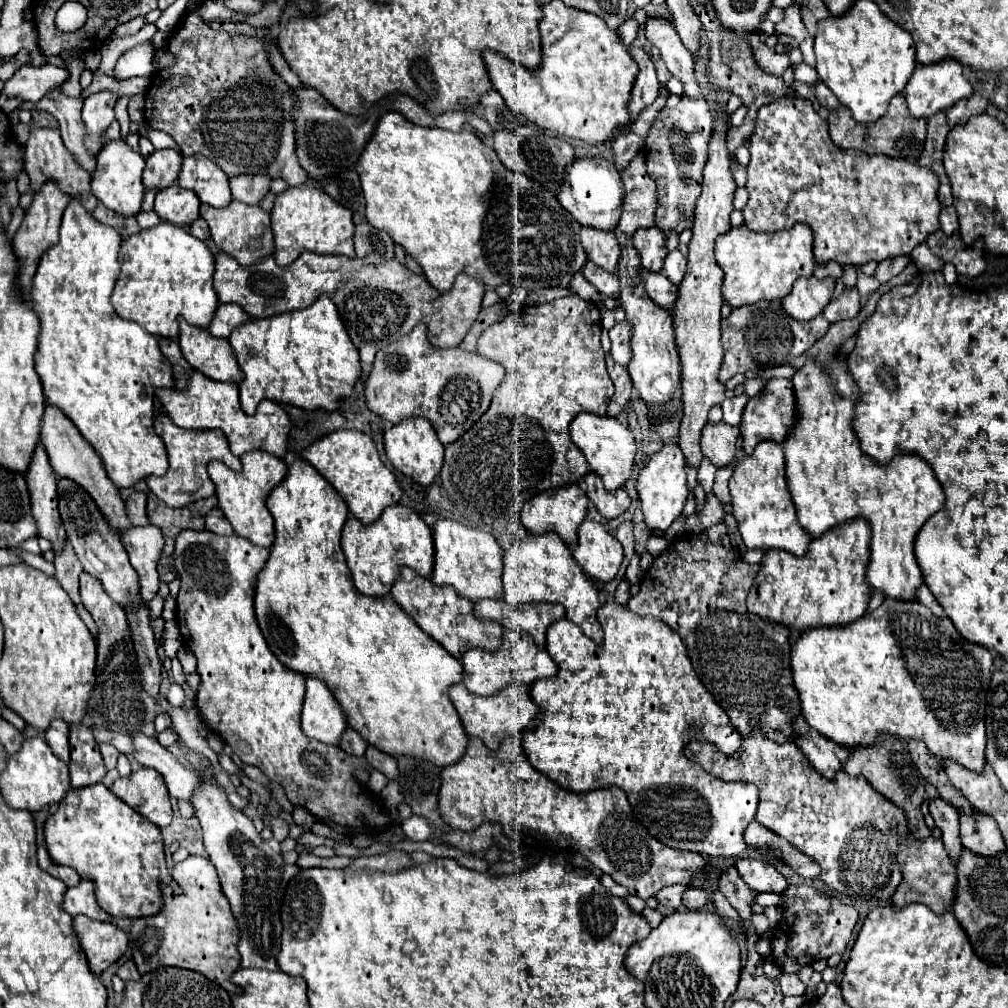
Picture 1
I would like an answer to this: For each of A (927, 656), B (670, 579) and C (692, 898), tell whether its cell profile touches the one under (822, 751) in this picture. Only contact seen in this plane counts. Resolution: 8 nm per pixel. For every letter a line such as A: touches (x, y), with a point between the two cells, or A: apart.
A: touches (824, 735)
B: touches (794, 726)
C: apart

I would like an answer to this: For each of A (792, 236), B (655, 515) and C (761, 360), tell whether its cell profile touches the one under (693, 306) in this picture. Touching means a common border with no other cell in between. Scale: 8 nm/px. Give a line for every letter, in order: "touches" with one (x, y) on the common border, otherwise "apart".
A: touches (719, 265)
B: touches (683, 453)
C: touches (722, 354)

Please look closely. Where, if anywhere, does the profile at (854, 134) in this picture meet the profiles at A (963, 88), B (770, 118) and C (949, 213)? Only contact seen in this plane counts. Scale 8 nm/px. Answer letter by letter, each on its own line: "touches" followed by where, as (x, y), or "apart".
A: touches (909, 110)
B: touches (864, 151)
C: apart

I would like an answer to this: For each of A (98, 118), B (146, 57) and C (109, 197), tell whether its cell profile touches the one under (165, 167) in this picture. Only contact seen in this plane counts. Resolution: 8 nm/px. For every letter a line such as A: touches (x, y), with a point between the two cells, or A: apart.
A: apart
B: apart
C: touches (142, 174)

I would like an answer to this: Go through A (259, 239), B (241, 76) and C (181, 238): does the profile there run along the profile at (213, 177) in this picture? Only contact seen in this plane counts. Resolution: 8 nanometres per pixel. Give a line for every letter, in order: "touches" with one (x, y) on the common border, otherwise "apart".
A: touches (217, 207)
B: touches (210, 160)
C: apart

